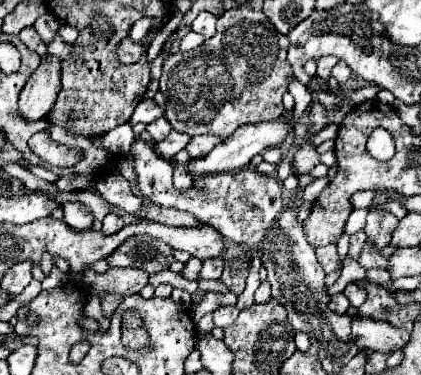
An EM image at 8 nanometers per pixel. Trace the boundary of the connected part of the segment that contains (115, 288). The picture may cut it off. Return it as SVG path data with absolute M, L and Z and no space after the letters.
M109 268L105 274L97 274L93 270L85 270L83 288L89 294L97 294L101 298L101 308L107 318L111 318L113 310L119 306L121 298L129 294L137 294L149 280L149 272L143 268Z

